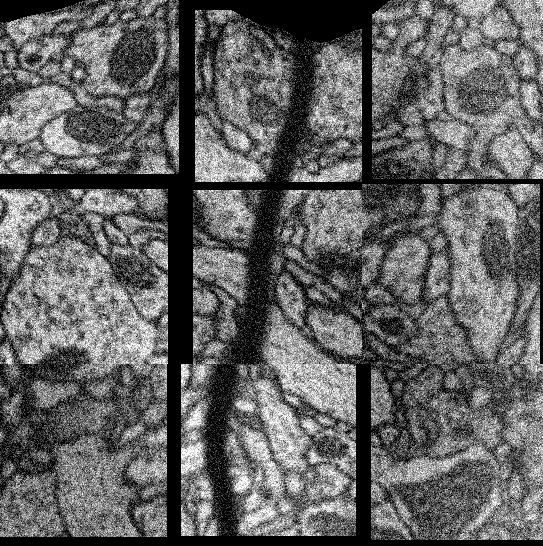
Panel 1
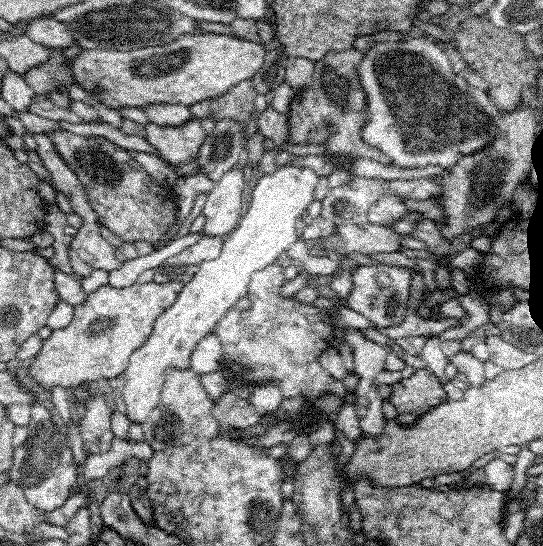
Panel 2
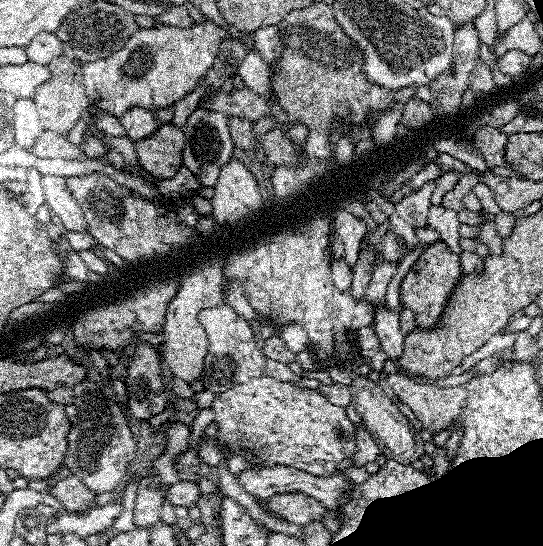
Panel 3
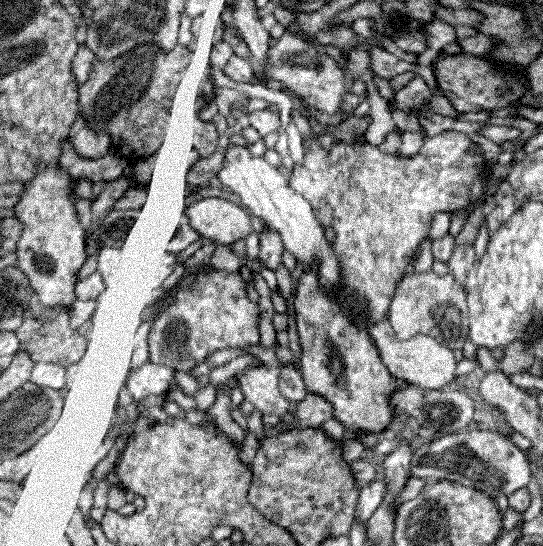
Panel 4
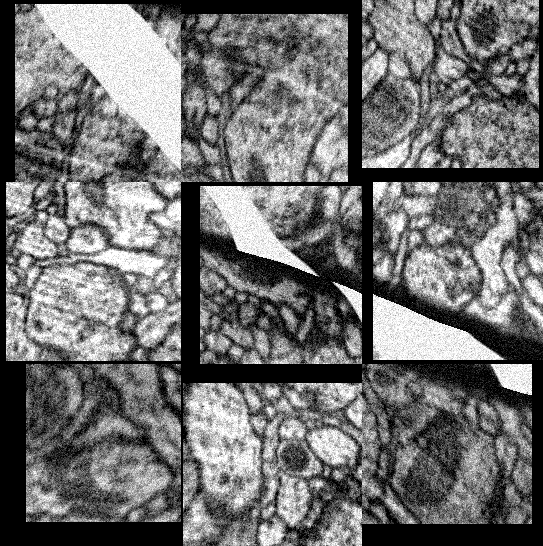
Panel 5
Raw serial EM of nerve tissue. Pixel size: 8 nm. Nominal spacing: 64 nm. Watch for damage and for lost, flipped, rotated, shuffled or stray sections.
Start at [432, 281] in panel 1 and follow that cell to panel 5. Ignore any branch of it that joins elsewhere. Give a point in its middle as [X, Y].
[270, 534]

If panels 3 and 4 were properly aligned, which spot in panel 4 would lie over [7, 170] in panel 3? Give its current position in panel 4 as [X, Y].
[114, 428]

